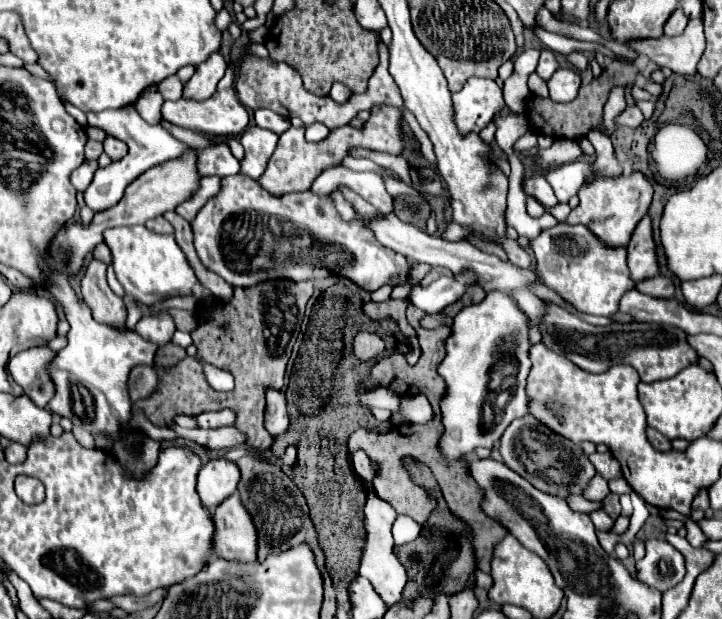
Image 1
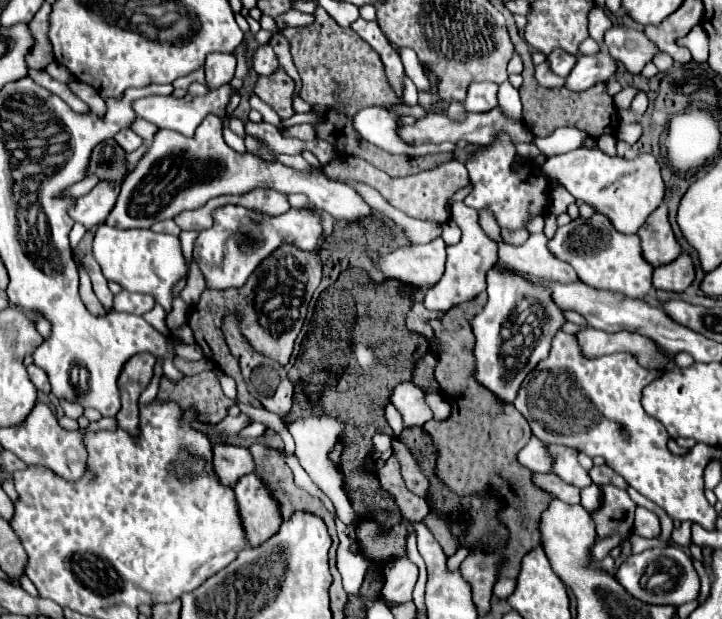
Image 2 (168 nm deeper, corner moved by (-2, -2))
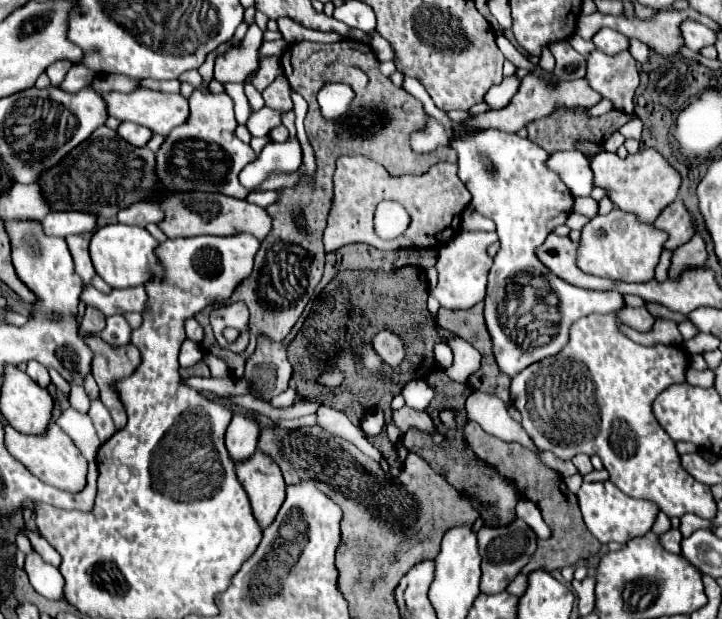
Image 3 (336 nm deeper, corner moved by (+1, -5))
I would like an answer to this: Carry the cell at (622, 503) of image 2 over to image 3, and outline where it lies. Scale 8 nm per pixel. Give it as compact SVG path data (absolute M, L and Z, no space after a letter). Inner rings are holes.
M611 481L603 483L583 483L579 493L579 507L583 513L583 521L587 529L601 541L601 543L625 543L631 537L639 537L647 533L653 525L653 519L657 515L657 505L641 499L631 499L625 495L619 487L615 487Z

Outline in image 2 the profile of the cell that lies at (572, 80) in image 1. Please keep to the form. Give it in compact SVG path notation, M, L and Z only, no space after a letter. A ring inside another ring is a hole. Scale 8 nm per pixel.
M600 50L594 56L578 56L574 70L566 78L566 88L588 90L590 86L606 84L616 76L616 70L618 62L606 50Z

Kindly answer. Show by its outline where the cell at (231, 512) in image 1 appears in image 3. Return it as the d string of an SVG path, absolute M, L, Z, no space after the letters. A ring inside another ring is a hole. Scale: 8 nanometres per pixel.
M255 451L251 459L237 465L237 477L249 497L259 527L269 527L285 501L285 481L279 467L271 457Z

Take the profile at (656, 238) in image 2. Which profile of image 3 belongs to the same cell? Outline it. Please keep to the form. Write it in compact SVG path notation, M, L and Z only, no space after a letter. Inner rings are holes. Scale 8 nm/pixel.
M675 199L671 205L667 205L661 215L655 219L653 223L657 229L663 229L665 233L669 233L667 241L665 241L665 249L673 251L679 245L687 243L693 237L693 223L691 223L691 215L687 213L687 209L683 207L681 199Z

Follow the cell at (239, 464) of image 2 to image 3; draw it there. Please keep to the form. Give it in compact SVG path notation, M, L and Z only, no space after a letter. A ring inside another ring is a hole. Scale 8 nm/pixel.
M247 413L233 415L225 433L225 445L227 451L231 453L231 459L239 463L245 461L245 457L251 457L251 453L255 453L257 449L257 437L259 427L251 415Z

